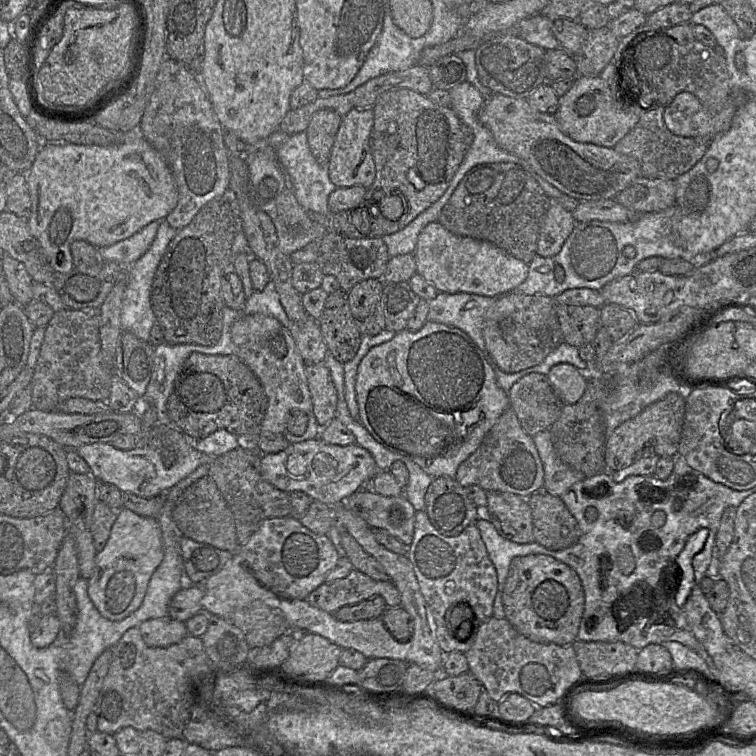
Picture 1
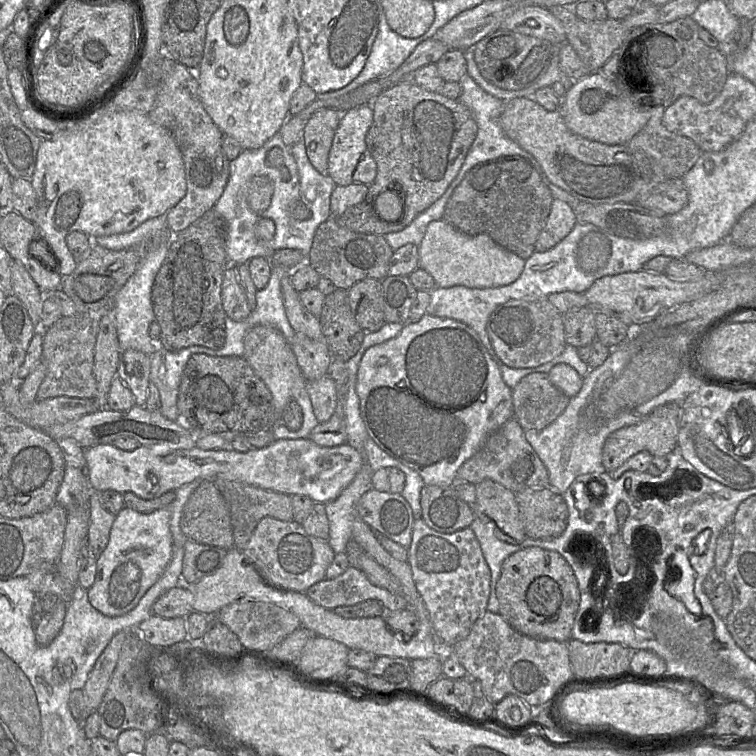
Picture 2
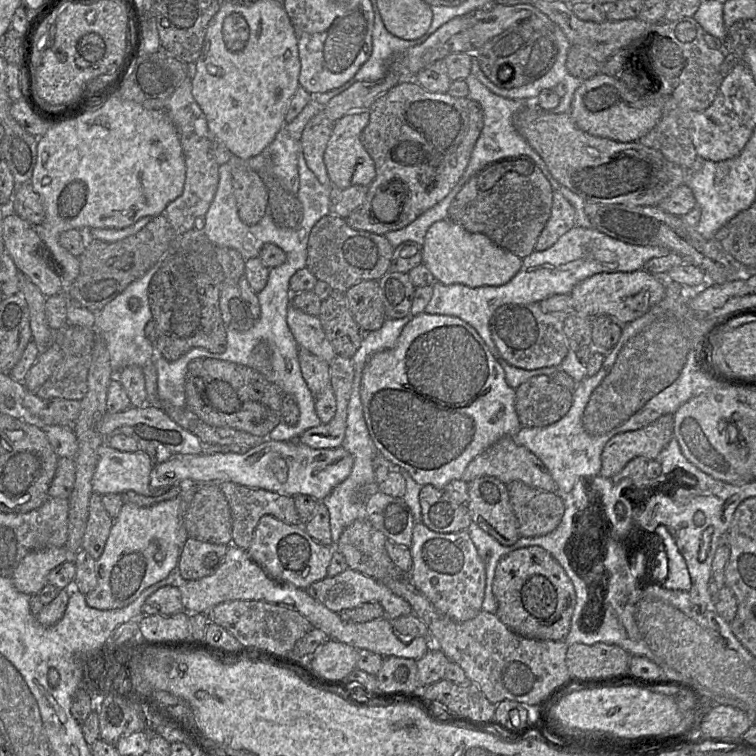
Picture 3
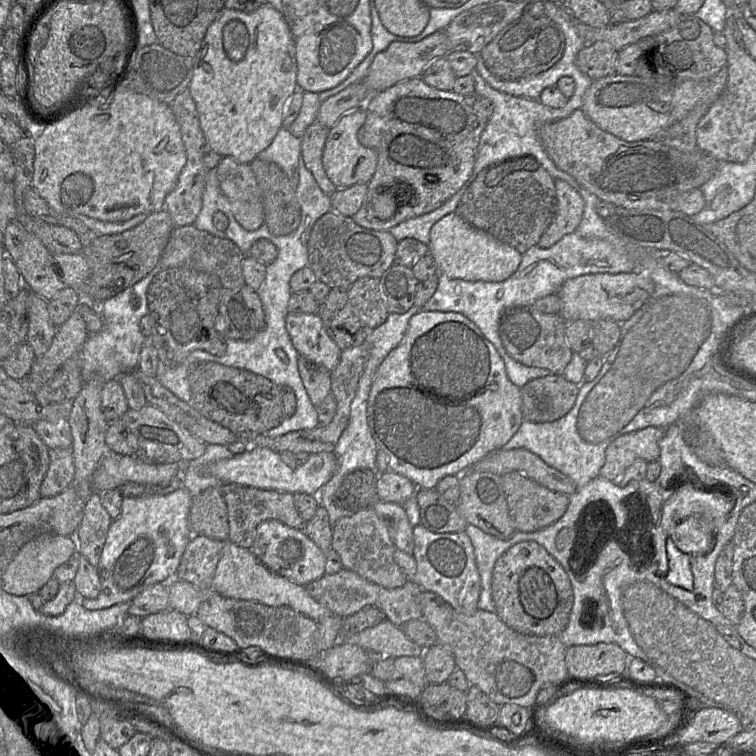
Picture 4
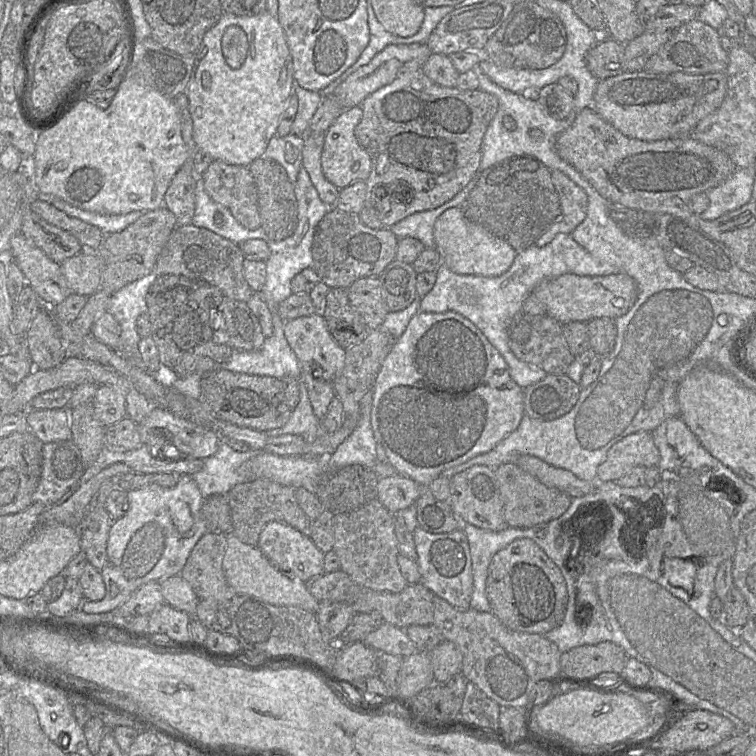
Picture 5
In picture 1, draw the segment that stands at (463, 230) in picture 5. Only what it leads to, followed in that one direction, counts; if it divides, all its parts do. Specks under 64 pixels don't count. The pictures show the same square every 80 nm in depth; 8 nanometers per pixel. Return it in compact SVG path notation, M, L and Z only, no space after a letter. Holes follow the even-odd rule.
M439 221L427 224L418 236L413 253L416 273L430 282L439 292L471 293L482 296L502 296L523 283L529 266L495 244L471 237L458 236Z

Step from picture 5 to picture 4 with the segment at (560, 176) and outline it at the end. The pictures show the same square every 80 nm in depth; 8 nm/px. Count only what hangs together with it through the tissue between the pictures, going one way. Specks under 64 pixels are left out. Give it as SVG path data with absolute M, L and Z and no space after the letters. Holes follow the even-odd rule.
M555 179L554 184L558 199L557 212L536 245L542 249L551 247L566 234L575 232L585 208L584 199L570 184L562 179Z

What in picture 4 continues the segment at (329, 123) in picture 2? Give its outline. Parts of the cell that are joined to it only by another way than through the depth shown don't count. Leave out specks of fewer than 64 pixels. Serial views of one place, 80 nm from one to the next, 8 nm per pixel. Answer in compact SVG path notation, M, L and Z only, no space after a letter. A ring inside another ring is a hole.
M314 121L301 138L301 156L321 190L329 197L337 190L322 164L322 155L330 128Z

